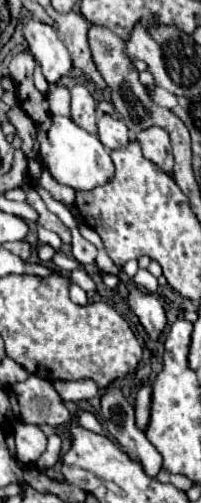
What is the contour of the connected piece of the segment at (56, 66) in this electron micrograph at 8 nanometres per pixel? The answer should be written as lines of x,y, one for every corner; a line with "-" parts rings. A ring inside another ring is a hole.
31,17
25,23
23,33
29,43
29,51
41,65
43,75
49,81
49,85
53,85
59,77
71,71
71,57
67,53
67,47
59,41
51,25
41,23
35,17

